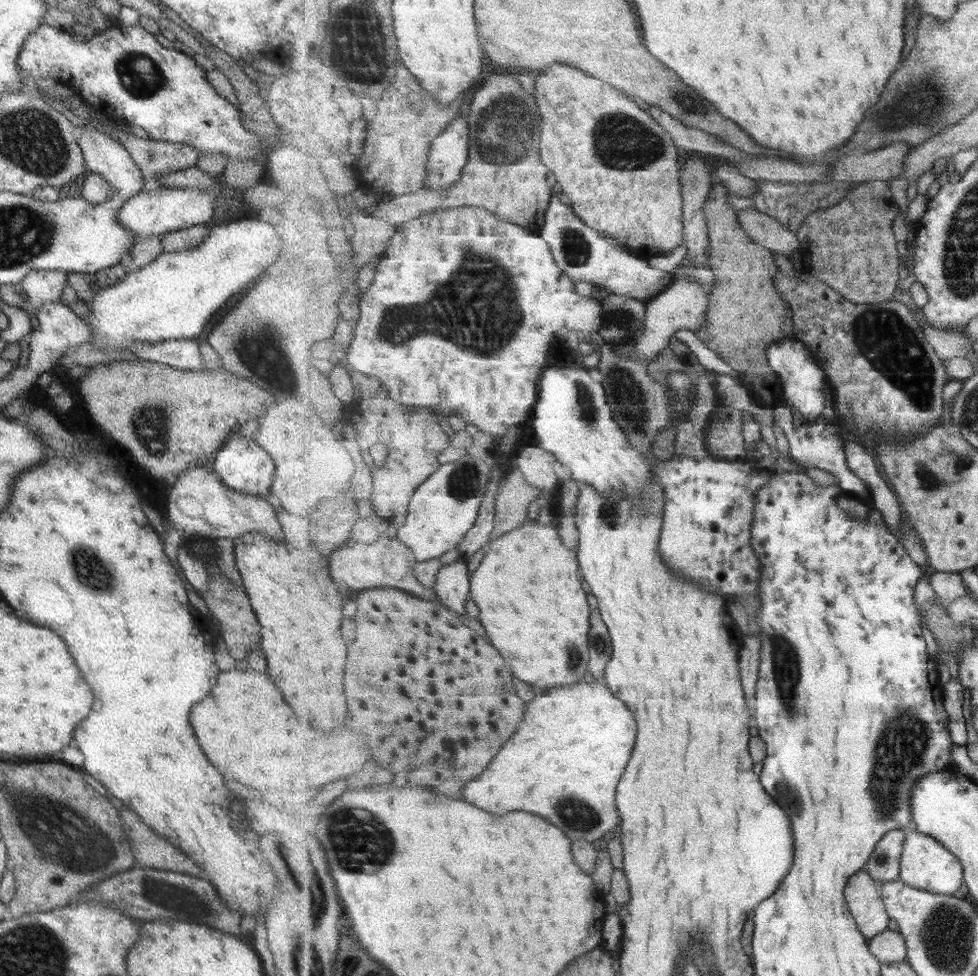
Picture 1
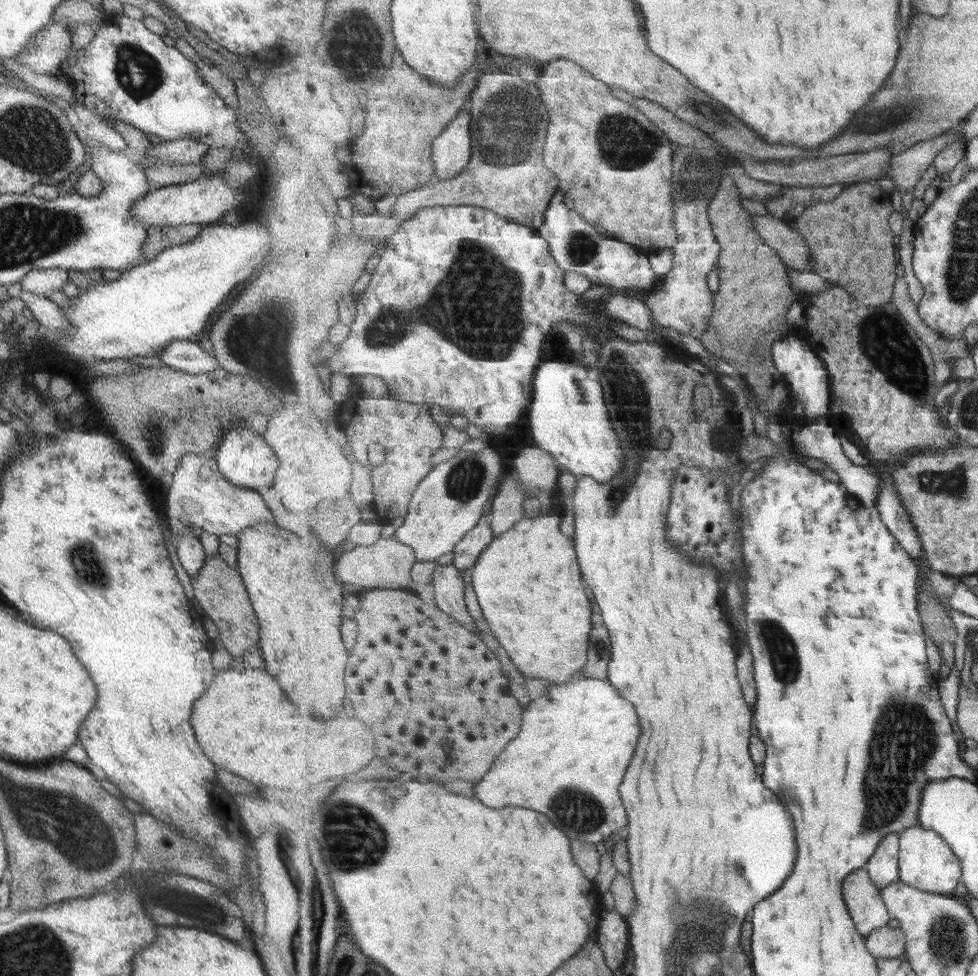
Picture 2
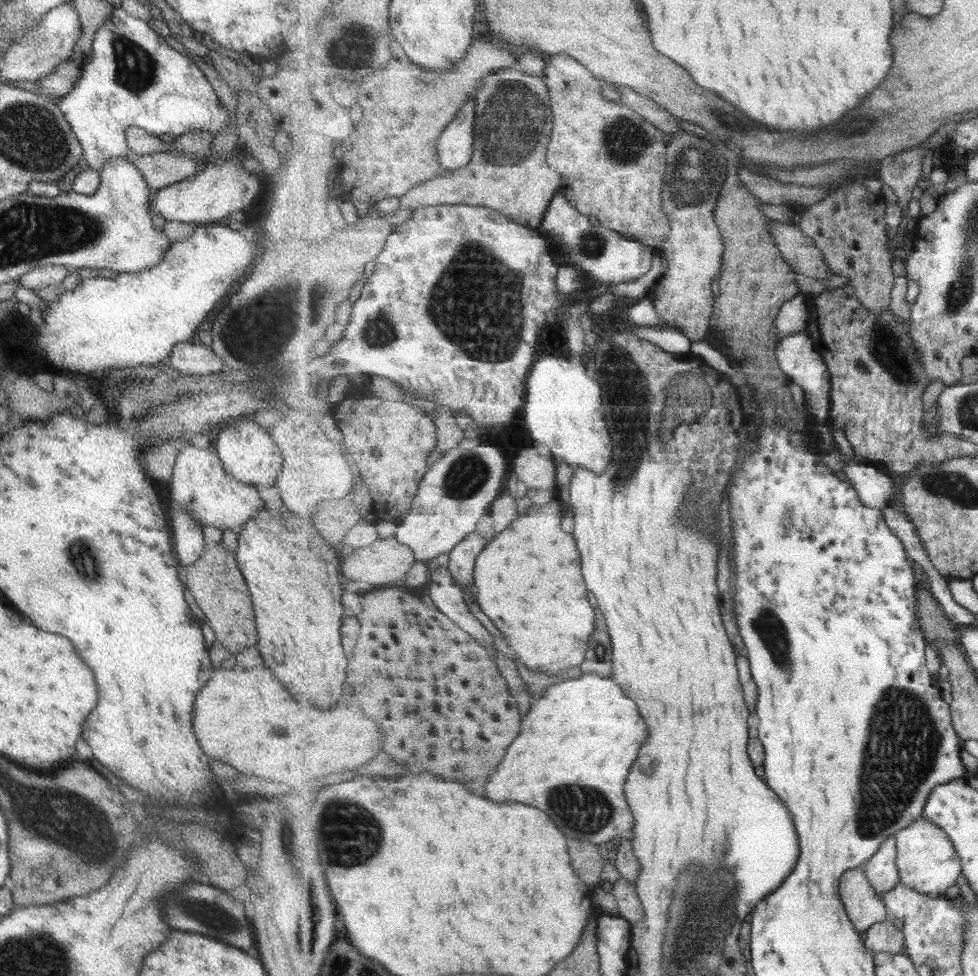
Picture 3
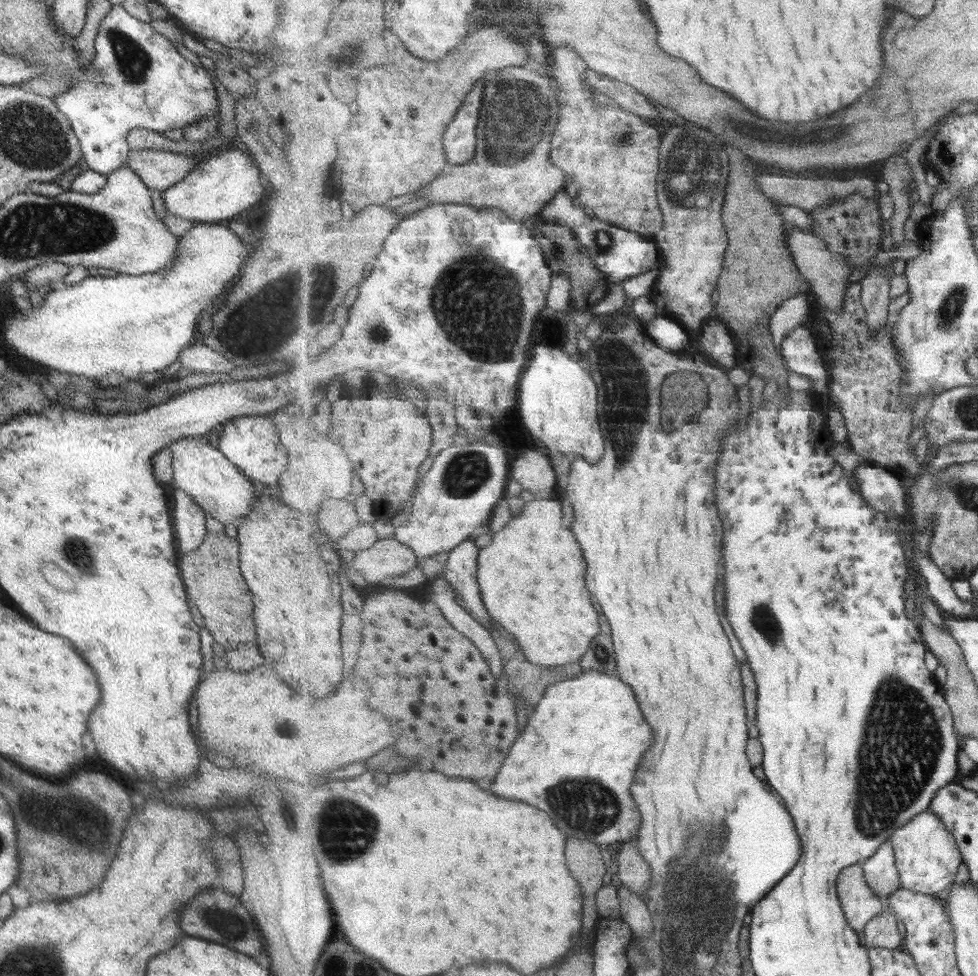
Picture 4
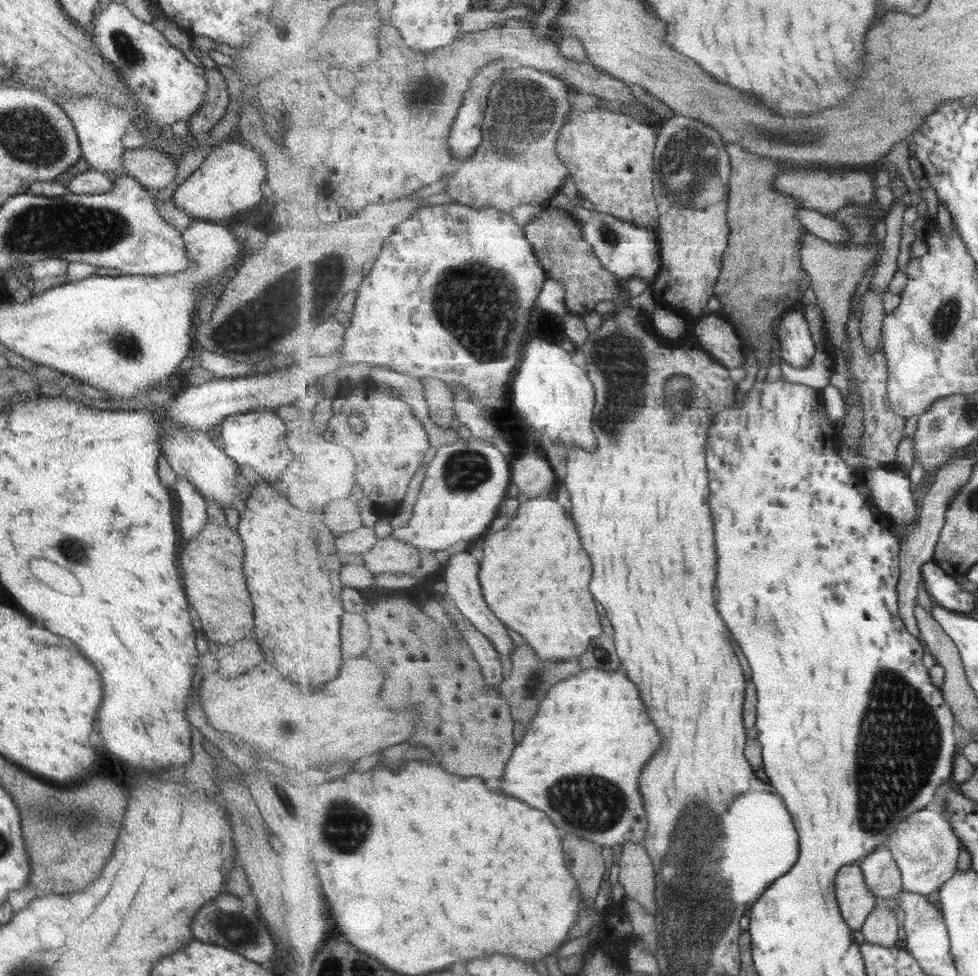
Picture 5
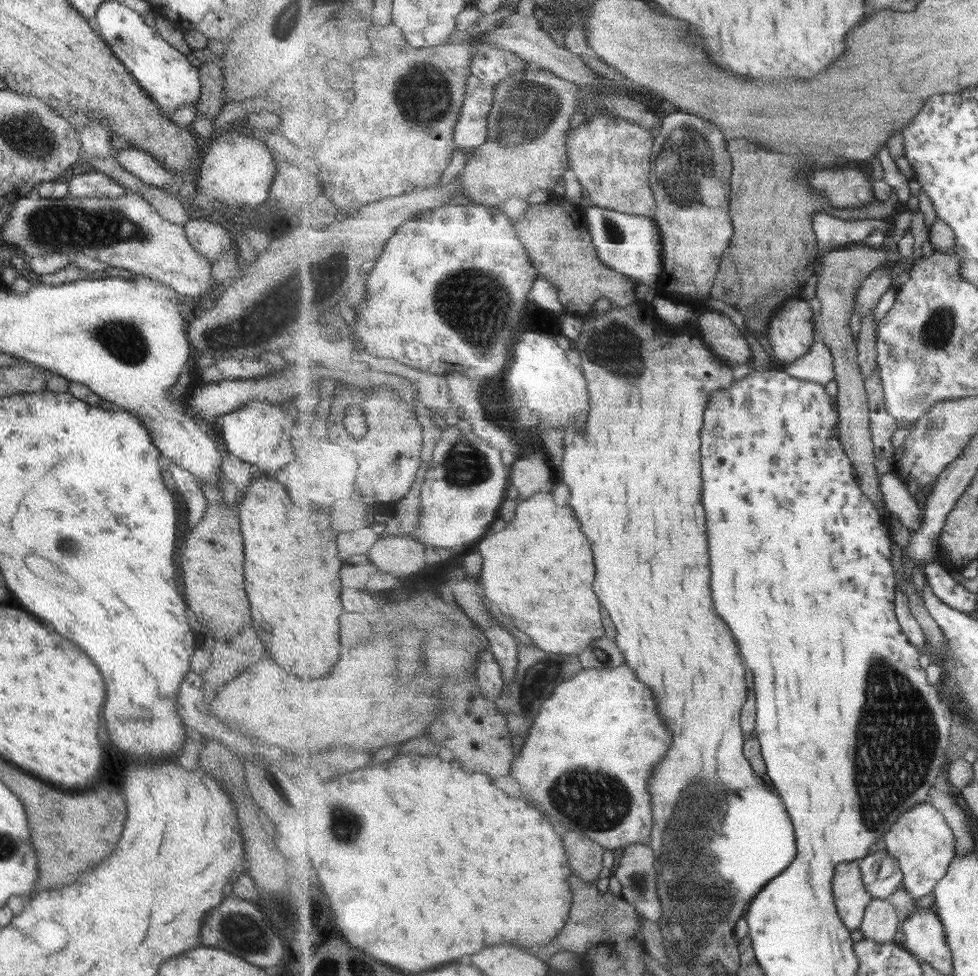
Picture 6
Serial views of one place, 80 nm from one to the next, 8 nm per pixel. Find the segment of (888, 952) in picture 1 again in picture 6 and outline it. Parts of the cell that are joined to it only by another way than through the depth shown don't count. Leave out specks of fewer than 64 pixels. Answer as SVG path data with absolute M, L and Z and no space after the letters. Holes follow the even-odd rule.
M872 899L864 916L862 931L864 938L883 943L893 943L895 934L899 932L899 921L902 912L885 899Z

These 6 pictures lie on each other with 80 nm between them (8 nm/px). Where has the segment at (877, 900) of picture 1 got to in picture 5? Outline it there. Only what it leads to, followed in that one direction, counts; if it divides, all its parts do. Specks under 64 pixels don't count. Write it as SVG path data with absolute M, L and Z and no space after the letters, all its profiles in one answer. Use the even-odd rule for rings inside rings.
M859 864L846 865L836 876L836 895L847 924L853 930L861 930L869 915L875 910L875 893L867 886Z

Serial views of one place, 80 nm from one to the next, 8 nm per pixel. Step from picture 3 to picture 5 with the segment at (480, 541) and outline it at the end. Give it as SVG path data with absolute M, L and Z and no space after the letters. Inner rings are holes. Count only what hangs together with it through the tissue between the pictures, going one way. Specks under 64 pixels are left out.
M464 545L453 551L448 565L444 571L444 581L446 582L446 592L455 603L455 606L493 643L493 646L500 654L509 654L515 650L513 640L507 632L506 624L494 614L489 608L482 584L479 578L480 566L470 551L470 546Z

